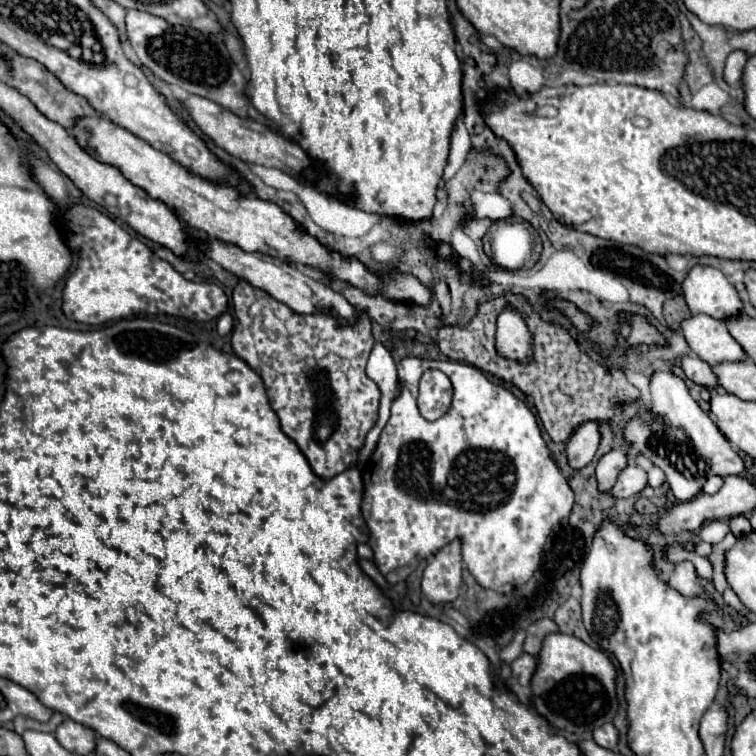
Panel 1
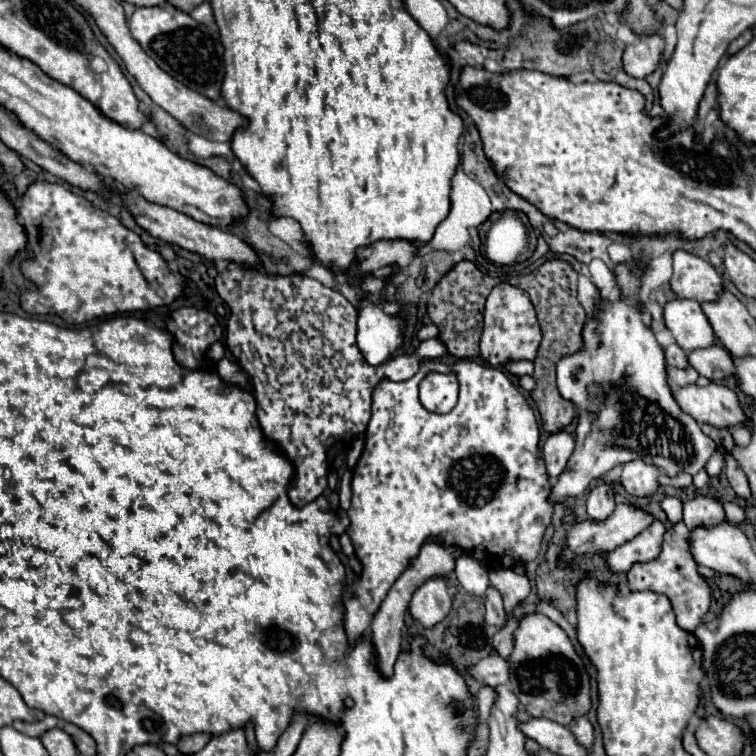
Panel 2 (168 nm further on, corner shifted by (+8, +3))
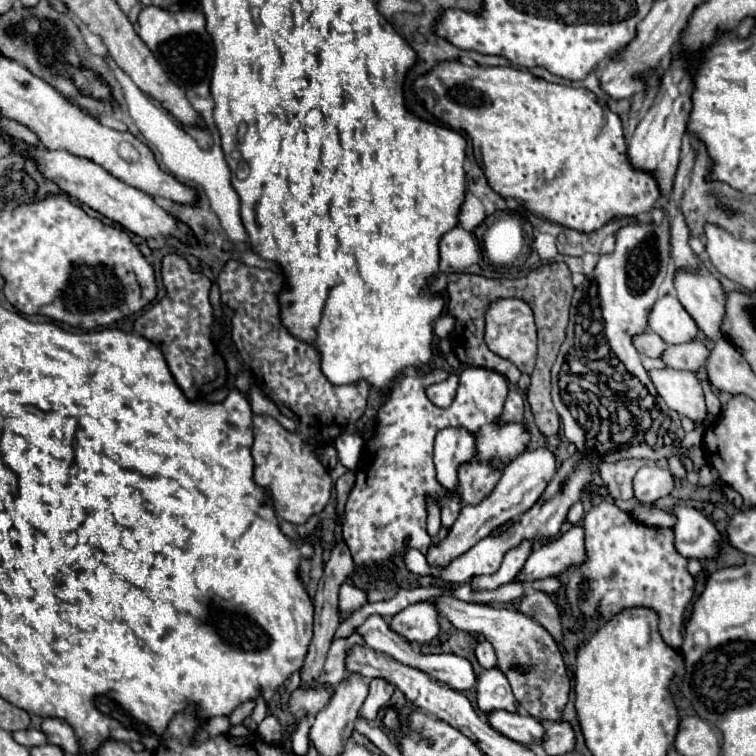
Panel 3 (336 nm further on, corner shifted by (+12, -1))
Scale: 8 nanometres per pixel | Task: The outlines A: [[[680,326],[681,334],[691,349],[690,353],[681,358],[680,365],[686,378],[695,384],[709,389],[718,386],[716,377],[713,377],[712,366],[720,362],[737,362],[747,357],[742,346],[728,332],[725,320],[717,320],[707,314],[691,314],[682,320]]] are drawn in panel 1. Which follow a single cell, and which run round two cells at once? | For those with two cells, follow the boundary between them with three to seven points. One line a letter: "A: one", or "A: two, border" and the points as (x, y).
A: two, border (690, 352), (695, 353), (711, 367)

